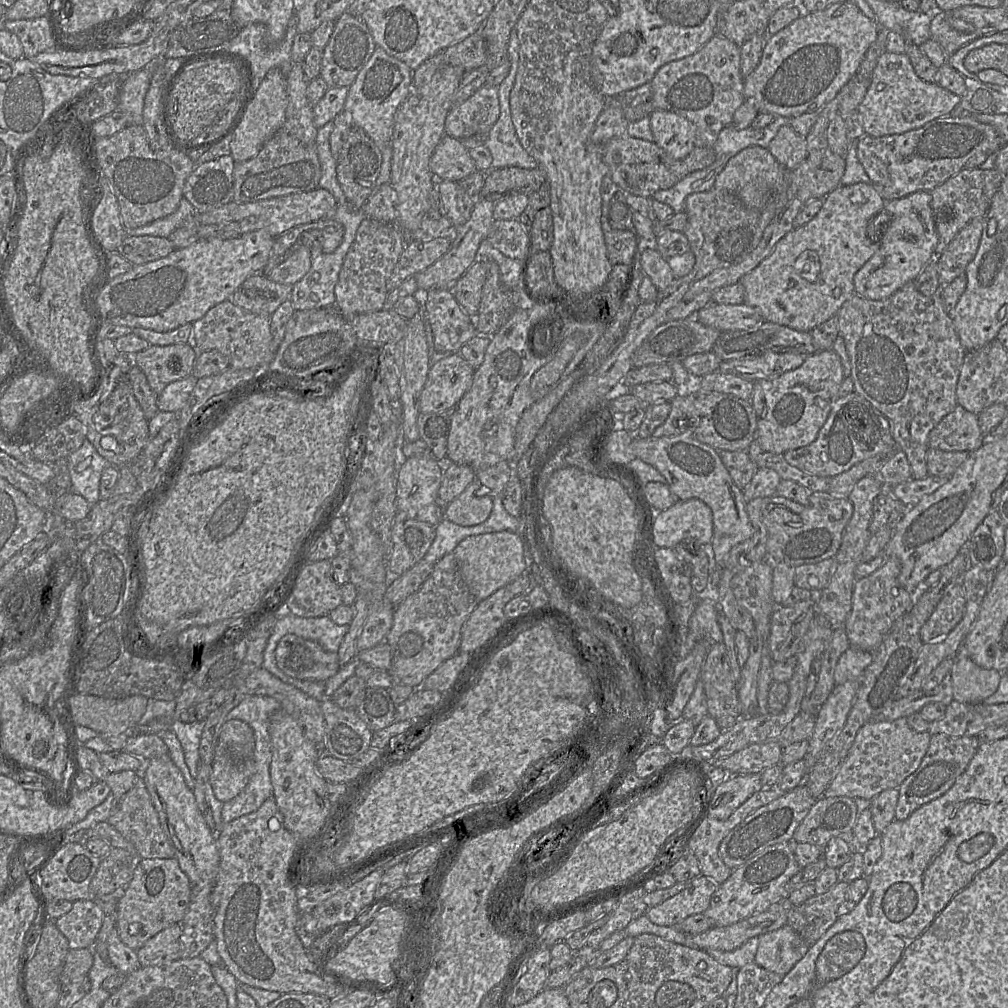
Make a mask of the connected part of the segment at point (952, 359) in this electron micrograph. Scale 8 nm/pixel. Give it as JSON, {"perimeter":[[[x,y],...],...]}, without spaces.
{"perimeter":[[[912,281],[882,300],[870,300],[855,293],[842,305],[837,318],[838,335],[844,339],[850,358],[854,391],[889,420],[896,446],[905,452],[910,463],[912,479],[926,478],[929,475],[926,460],[929,433],[958,404],[956,388],[966,353],[953,319],[944,309],[940,291],[924,296]]]}

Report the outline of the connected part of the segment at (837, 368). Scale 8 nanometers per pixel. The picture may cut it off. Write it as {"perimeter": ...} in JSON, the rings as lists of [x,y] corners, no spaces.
{"perimeter":[[[829,349],[808,355],[800,367],[777,378],[753,381],[750,401],[757,417],[756,440],[763,452],[784,454],[812,443],[839,397],[844,378],[840,357]]]}

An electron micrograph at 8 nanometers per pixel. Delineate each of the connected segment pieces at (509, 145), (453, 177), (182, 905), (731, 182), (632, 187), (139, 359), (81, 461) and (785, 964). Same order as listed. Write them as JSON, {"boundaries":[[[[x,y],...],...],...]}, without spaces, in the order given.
{"boundaries":[[[[513,28],[507,52],[511,64],[510,71],[505,80],[498,86],[499,118],[484,138],[484,145],[492,155],[491,169],[510,166],[534,169],[539,166],[521,145],[511,117],[510,93],[514,87],[518,69],[519,47],[517,31],[516,28]]],[[[444,134],[435,147],[430,169],[438,181],[460,181],[474,172],[477,167],[461,140]]],[[[175,858],[168,859],[138,859],[133,877],[123,891],[120,891],[120,898],[117,905],[117,930],[121,941],[138,950],[147,940],[160,931],[175,923],[182,922],[190,901],[191,882],[188,876],[180,869]]],[[[750,146],[729,159],[724,169],[718,174],[713,187],[735,194],[747,207],[762,208],[774,195],[787,190],[789,171],[767,148]]],[[[625,135],[606,143],[603,146],[603,157],[609,167],[609,175],[619,188],[650,198],[659,190],[671,188],[689,173],[710,166],[715,161],[715,152],[712,147],[697,144],[685,158],[674,159],[655,142]]],[[[191,344],[168,346],[150,345],[146,350],[131,356],[131,367],[139,366],[156,394],[171,382],[192,375],[198,350]]],[[[86,438],[82,446],[68,457],[70,490],[84,497],[91,505],[97,504],[102,472],[109,465]]],[[[785,925],[760,935],[754,963],[767,971],[785,976],[803,958],[809,944],[790,926]]]]}

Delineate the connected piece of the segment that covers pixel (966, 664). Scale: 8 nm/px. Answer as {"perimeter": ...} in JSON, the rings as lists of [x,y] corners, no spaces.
{"perimeter":[[[962,646],[953,657],[951,668],[954,700],[962,703],[983,703],[999,686],[1001,672],[978,666]]]}

